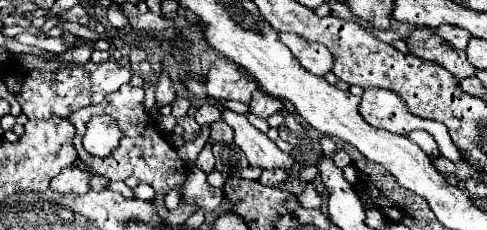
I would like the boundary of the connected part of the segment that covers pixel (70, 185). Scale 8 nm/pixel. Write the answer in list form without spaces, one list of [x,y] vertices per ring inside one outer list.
[[[68,167],[64,169],[58,177],[52,179],[50,189],[56,193],[74,193],[74,195],[84,195],[90,187],[88,187],[88,173],[76,169],[76,167]]]

